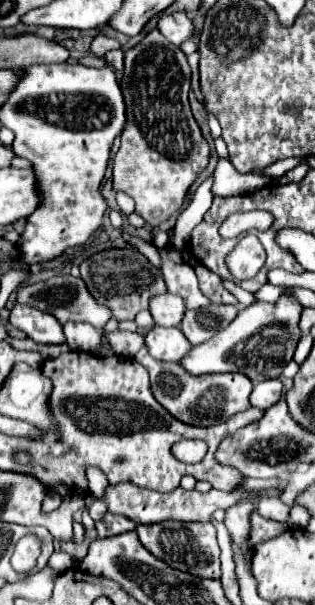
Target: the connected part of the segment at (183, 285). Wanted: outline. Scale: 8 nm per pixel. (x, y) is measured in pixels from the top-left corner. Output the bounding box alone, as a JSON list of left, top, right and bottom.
[160,249,212,309]

